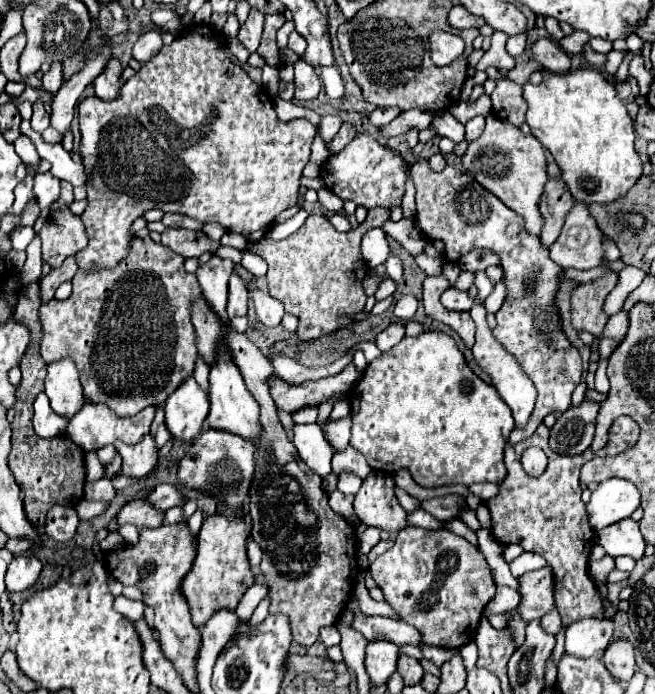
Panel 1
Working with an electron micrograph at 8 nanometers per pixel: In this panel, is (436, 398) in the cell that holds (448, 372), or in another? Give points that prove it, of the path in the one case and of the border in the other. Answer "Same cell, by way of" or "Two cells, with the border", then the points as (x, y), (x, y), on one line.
Same cell, by way of (442, 385)

